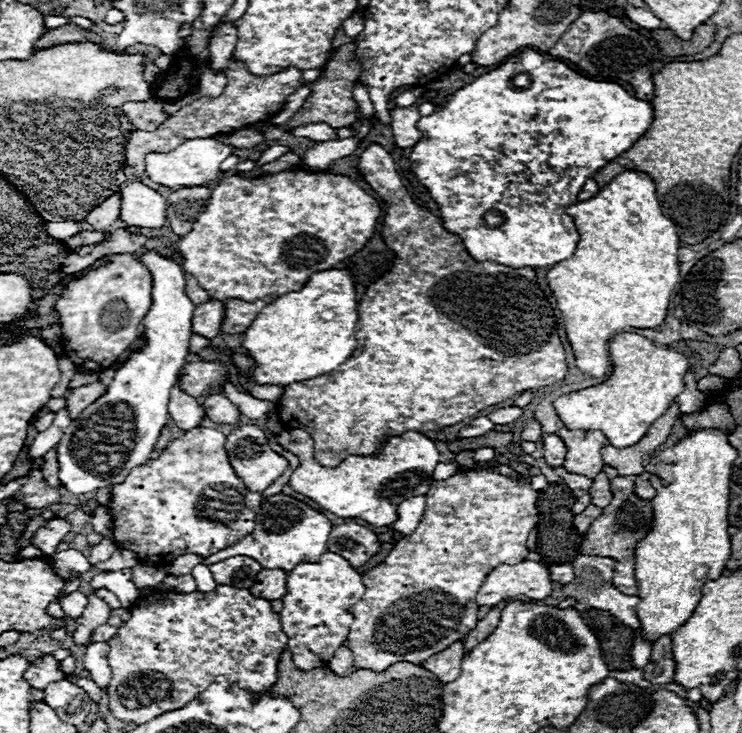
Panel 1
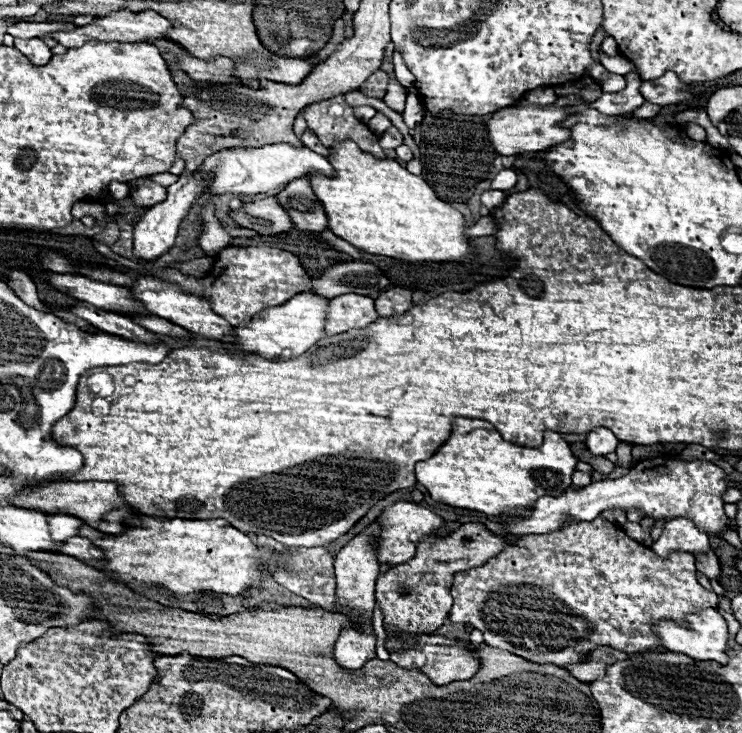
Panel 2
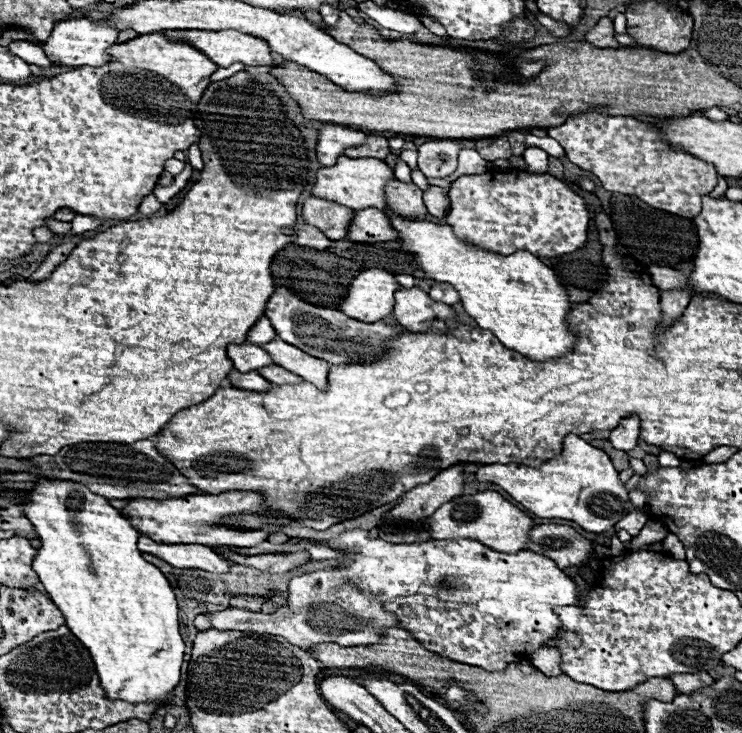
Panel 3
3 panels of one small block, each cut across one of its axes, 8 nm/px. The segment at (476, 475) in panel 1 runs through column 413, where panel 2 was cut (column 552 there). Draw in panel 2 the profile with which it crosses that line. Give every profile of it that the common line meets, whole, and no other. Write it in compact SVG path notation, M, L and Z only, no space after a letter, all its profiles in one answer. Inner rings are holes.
M596 518L592 522L570 522L564 524L564 528L560 532L552 532L552 534L528 534L514 540L512 548L506 548L504 552L500 552L498 556L494 556L492 560L488 560L484 566L466 570L466 572L458 572L454 574L454 582L452 582L452 598L454 598L454 606L450 610L450 620L452 622L464 622L464 624L472 624L474 628L478 628L484 634L484 642L492 648L500 648L506 652L512 652L516 656L522 656L530 662L538 662L538 664L556 664L556 666L566 666L566 664L582 664L588 654L600 646L610 646L616 650L622 650L626 654L636 654L636 652L648 652L648 650L656 650L660 648L660 638L656 636L656 632L652 632L652 628L662 622L662 620L672 620L676 624L682 624L686 620L688 614L692 612L700 612L704 608L718 608L718 594L704 590L698 580L696 580L696 566L694 566L696 558L694 554L688 552L674 552L670 554L670 558L660 558L656 556L650 548L638 544L636 540L628 538L624 534L622 528L610 524L604 518Z

